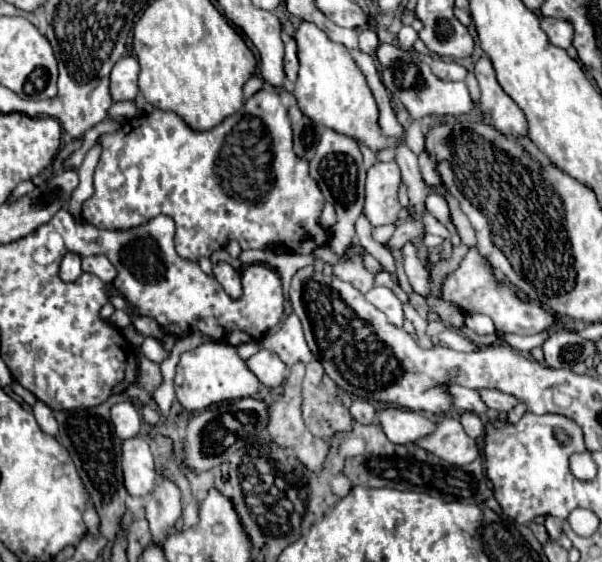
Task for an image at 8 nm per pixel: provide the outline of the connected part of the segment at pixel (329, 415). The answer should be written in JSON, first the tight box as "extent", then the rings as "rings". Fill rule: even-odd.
{"extent":[304,360,352,438],"rings":[[[318,360],[306,366],[304,378],[304,422],[320,438],[332,438],[338,432],[352,430],[352,416],[336,396],[336,384],[328,378]]]}

